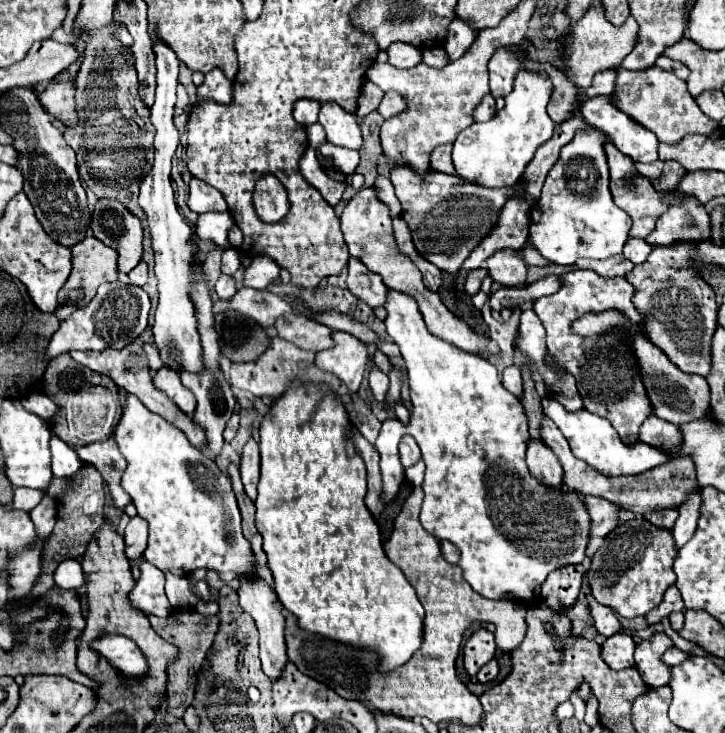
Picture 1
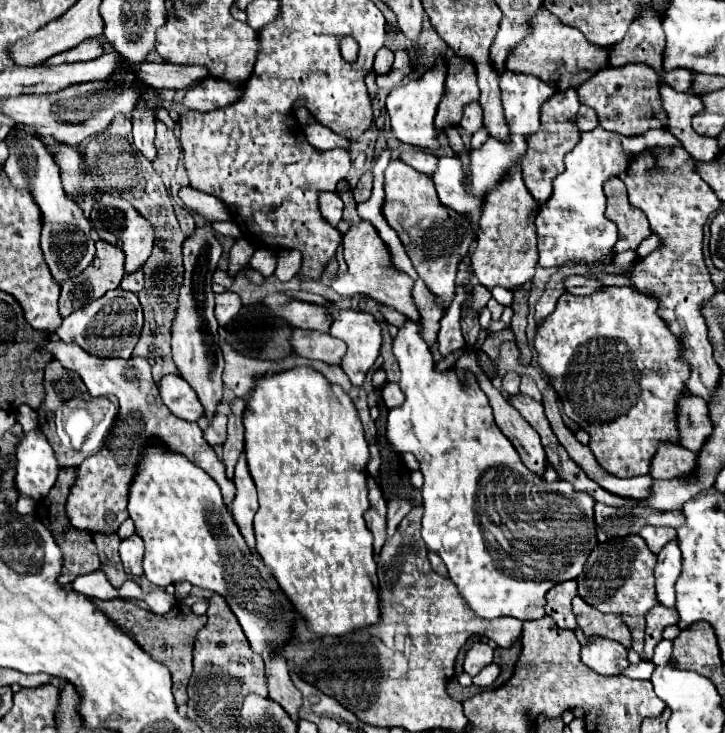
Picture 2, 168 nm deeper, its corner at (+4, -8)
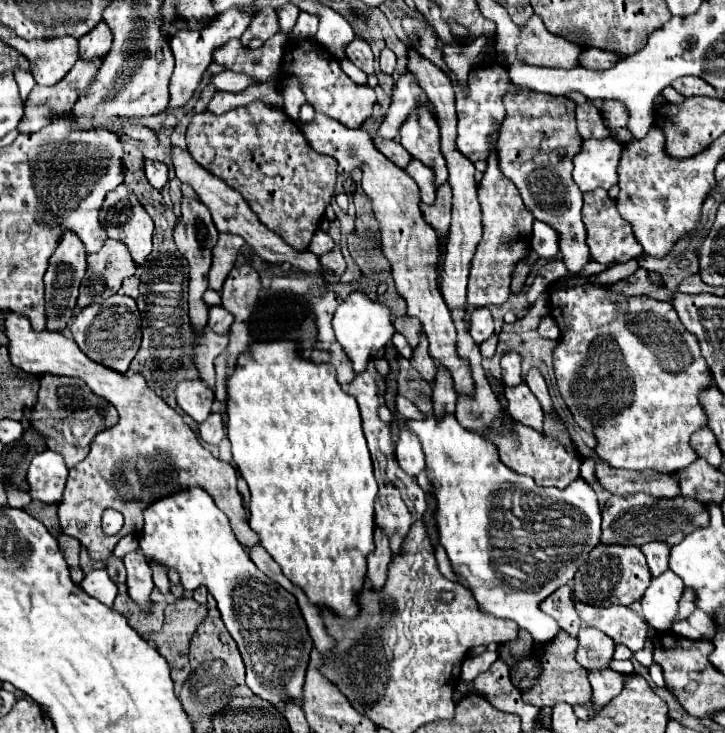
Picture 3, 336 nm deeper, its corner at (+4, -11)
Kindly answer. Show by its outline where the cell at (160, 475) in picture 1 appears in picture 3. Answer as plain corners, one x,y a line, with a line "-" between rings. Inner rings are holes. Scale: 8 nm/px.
196,487
188,491
178,491
176,495
170,495
168,499
160,499
144,511
144,531
140,541
140,549
148,559
162,561
166,569
174,567
180,573
180,581
184,589
196,589
200,585
206,585
210,595
218,603
218,611
222,615
222,621
232,635
232,639
238,645
238,651
242,655
242,661
246,665
246,685
252,689
254,695
260,699
266,699
276,709
284,709
284,703
288,701
300,701
304,697
304,677
310,661
312,651
312,639
308,635
306,623
300,615
300,607
296,603
296,597
288,591
284,591
278,583
268,579
248,557
248,551
240,547
240,543
234,537
234,531
230,527
228,517
214,505
214,499

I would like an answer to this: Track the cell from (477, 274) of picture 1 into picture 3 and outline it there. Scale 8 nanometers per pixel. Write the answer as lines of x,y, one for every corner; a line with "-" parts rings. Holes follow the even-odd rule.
486,307
476,309
470,317
470,335
474,339
476,345
482,345
488,337
494,335
494,323
492,323
492,315

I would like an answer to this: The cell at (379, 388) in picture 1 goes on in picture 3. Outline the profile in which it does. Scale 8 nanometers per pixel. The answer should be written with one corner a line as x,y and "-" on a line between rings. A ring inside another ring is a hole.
402,395
396,397
396,411
402,413
406,419
424,419
424,413
410,399
406,399

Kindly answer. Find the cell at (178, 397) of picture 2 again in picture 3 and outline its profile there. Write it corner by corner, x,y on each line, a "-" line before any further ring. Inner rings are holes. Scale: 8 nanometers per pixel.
202,379
184,381
176,387
176,401
196,423
202,423
210,415
214,393

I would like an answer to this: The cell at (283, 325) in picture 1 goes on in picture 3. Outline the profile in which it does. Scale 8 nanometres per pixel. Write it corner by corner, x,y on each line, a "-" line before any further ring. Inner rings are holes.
332,343
330,353
324,353
324,351
312,351
310,359
316,361
316,363
332,363
332,365
336,367
338,381
340,381
342,385
344,385
344,383
350,383
350,381
356,377
350,359
344,355
344,349
342,349
338,343

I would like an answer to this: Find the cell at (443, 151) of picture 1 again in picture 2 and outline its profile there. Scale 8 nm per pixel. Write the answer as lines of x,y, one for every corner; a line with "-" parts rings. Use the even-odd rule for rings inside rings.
404,152
402,154
402,160
408,162
414,170
432,176
440,158
434,156
434,154
426,154
426,152

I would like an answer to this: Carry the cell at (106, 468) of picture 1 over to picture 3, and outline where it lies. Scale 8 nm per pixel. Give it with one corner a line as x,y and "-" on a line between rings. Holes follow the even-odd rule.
4,311
4,317
8,353
14,367
30,375
52,373
78,377
96,395
104,397
118,409
120,421
112,429
100,431
92,439
88,457
70,469
64,503
58,507
62,533
76,537
82,547
88,549
92,561
106,563
114,551
114,543
126,535
138,537
144,527
142,511
148,505
188,487
202,487
206,493
210,493
218,509
222,509
230,519
236,539
246,549
260,543
258,535
248,525
248,513
244,511
242,495
236,489
236,469
206,451
182,415
158,399
158,395
146,387
144,379
140,379
140,375
116,375
116,371
108,371
108,367
92,363
92,359
88,359
72,339
64,337
62,333
34,331
24,315
-
106,509
116,509
124,515
124,527
116,535
106,535
102,531
102,513

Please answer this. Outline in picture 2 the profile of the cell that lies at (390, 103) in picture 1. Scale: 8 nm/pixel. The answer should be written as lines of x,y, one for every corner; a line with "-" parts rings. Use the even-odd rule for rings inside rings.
438,56
434,66
426,70
422,76
412,78
408,84
398,86
390,92
386,98
386,110
392,122
392,134
406,144
422,146
422,148
436,148
436,130
434,130
434,114
436,104
440,102
440,96
444,92
444,78
446,78
446,58

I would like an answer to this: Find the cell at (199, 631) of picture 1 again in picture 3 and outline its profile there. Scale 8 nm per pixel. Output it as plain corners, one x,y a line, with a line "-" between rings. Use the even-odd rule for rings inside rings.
180,597
174,603
166,605
166,619
162,631
146,637
168,661
172,679
176,683
184,683
190,673
188,645
196,627
204,619
206,619
206,605
196,603
192,597

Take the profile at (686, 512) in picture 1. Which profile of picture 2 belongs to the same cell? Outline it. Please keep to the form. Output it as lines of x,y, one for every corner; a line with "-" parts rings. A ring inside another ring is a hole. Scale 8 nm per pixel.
670,540
658,554
658,564
656,564
656,594
660,604
674,608
674,582
676,576
680,574
680,548
678,540

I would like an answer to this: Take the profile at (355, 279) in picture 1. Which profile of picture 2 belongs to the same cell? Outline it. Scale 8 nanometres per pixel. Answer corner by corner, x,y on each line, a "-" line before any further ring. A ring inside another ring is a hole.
380,304
380,312
382,312
382,316
386,318
386,322
390,322
390,324
394,324
394,326
398,326
398,328
400,328
400,324
404,324
404,320
406,320
400,312
396,312
394,308
388,308
388,306
384,306
384,304

